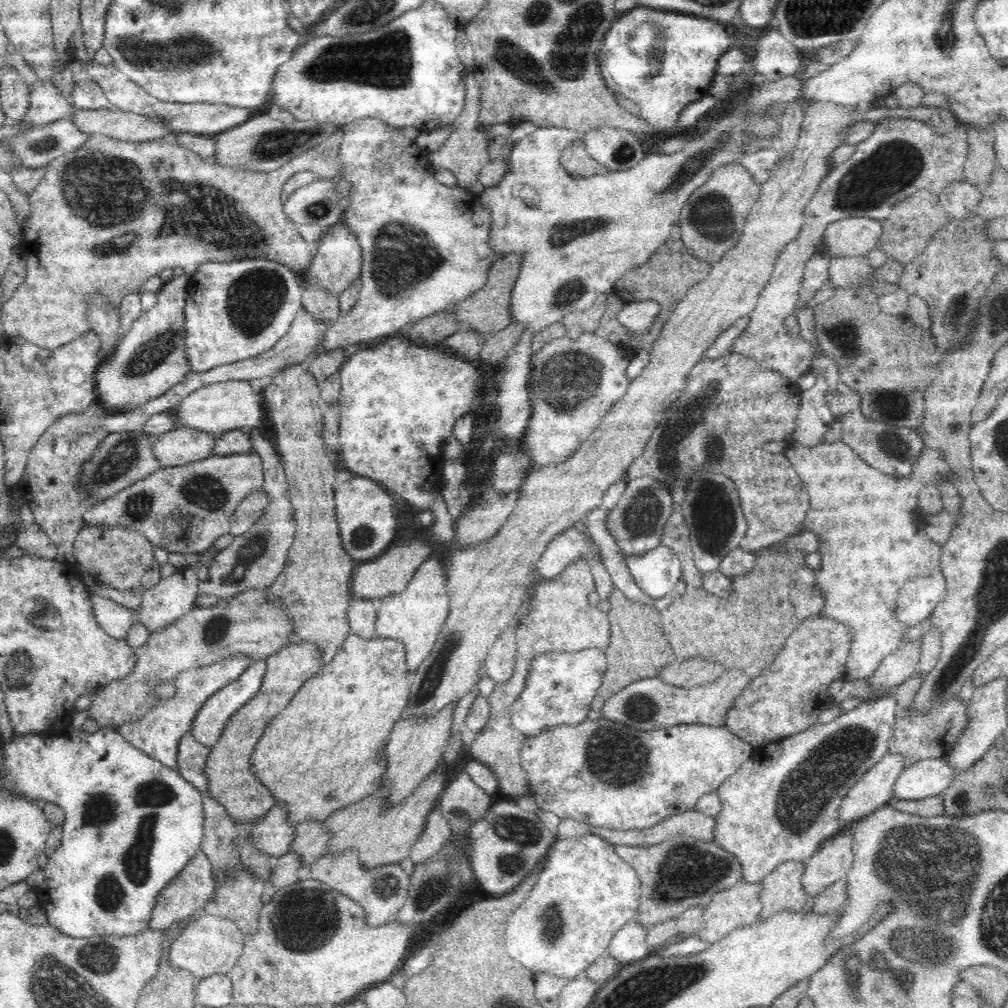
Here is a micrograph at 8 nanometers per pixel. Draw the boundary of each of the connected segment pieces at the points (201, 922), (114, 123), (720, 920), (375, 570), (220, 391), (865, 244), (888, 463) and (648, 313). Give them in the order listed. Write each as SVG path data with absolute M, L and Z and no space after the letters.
M206 912L194 917L176 940L171 942L169 951L170 965L174 968L190 970L196 978L212 974L228 974L240 959L245 946L245 934L232 919Z
M76 108L71 121L84 134L103 134L110 138L146 142L164 139L172 132L157 116L140 116L135 112L116 110L84 110Z
M738 882L736 886L716 892L705 907L703 926L698 935L708 943L718 942L732 930L759 922L762 910L760 882Z
M418 540L404 543L402 546L390 547L379 557L363 562L353 571L351 593L355 599L374 599L378 603L382 598L386 598L388 594L398 594L408 586L418 567L426 559L430 559L430 554L432 554L432 548Z
M230 380L201 386L174 409L178 426L189 426L204 432L218 432L261 426L264 411L263 395L256 393L248 380Z
M846 218L826 228L821 249L830 257L853 257L874 250L883 234L883 222L862 218Z
M861 410L848 412L836 418L836 430L840 432L840 439L870 466L876 467L884 474L907 478L914 470L914 464L925 448L924 439L918 429L897 427L885 422L876 422L866 418Z
M653 300L634 301L624 304L617 314L617 319L629 332L643 336L648 334L658 314L660 314L660 303Z

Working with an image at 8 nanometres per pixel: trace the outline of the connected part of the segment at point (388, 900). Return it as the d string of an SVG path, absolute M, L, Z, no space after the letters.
M344 850L342 854L329 854L310 864L311 878L328 885L331 889L352 898L365 911L365 921L371 926L393 922L397 912L408 898L410 876L399 864L379 866L368 870L359 863L358 851Z

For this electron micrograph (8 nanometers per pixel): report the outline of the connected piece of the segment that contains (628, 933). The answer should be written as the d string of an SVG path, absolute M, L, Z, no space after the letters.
M630 922L614 934L608 954L614 956L618 960L618 964L622 964L622 966L644 960L648 956L646 936L648 936L648 928L644 928L636 922Z

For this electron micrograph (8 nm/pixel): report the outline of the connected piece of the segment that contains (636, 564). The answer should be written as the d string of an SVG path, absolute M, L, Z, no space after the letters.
M665 544L642 554L624 555L636 584L650 598L660 600L680 584L681 560Z

